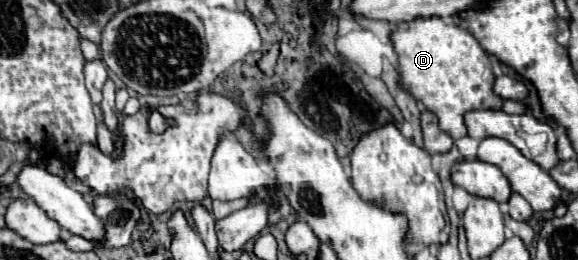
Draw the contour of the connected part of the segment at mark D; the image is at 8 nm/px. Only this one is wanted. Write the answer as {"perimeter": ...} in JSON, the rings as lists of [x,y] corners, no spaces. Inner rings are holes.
{"perimeter":[[[438,17],[416,19],[400,23],[398,31],[392,33],[392,41],[400,59],[402,87],[438,117],[440,129],[452,139],[468,135],[464,123],[464,115],[468,111],[502,109],[504,99],[494,93],[496,77],[492,73],[492,59],[468,31],[448,25]]]}

